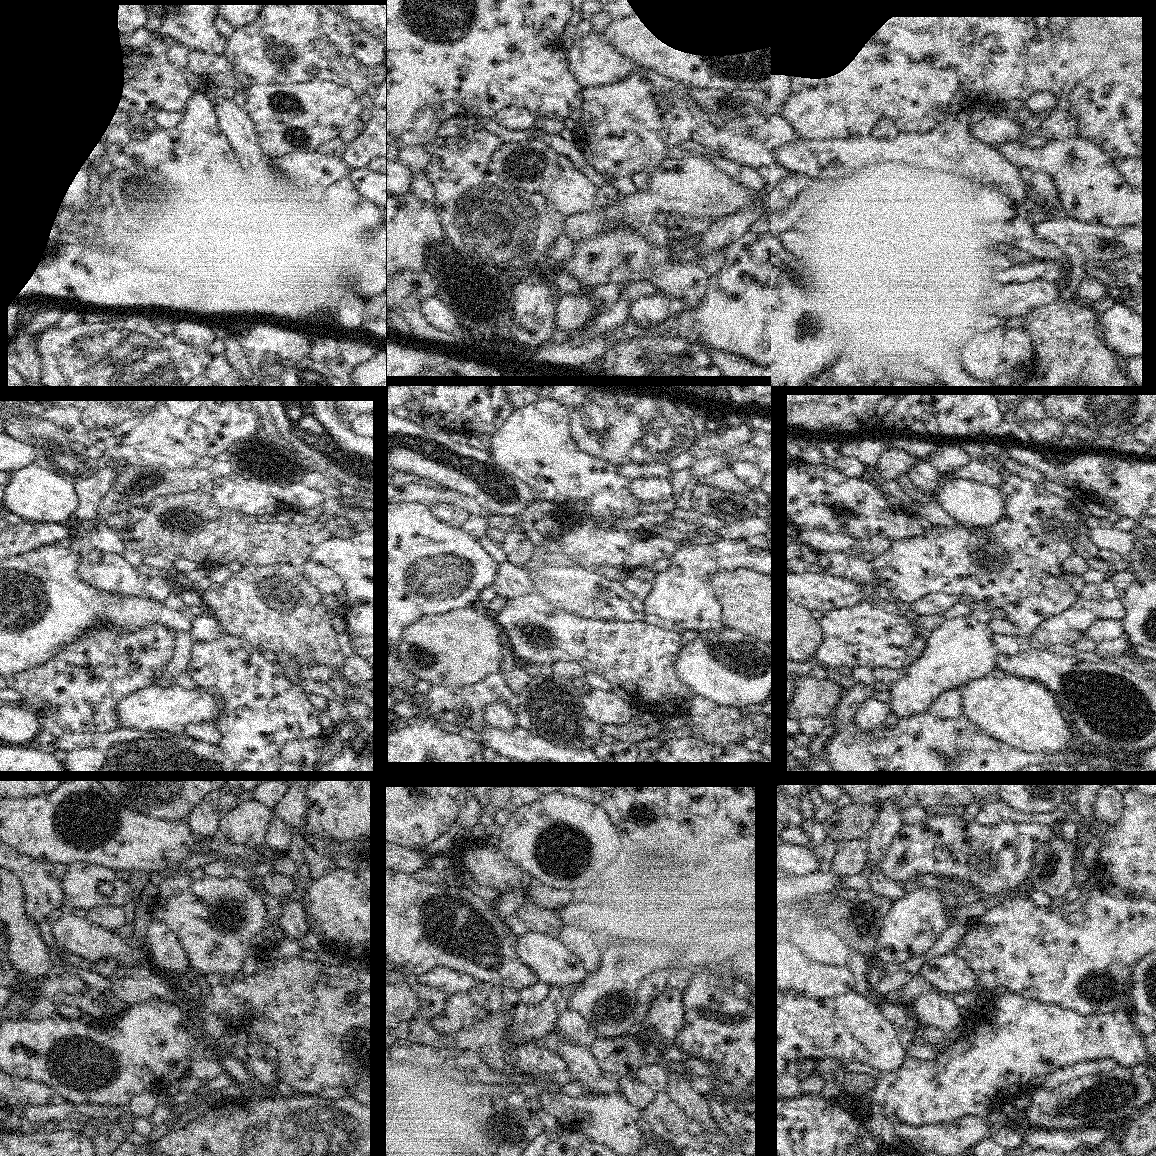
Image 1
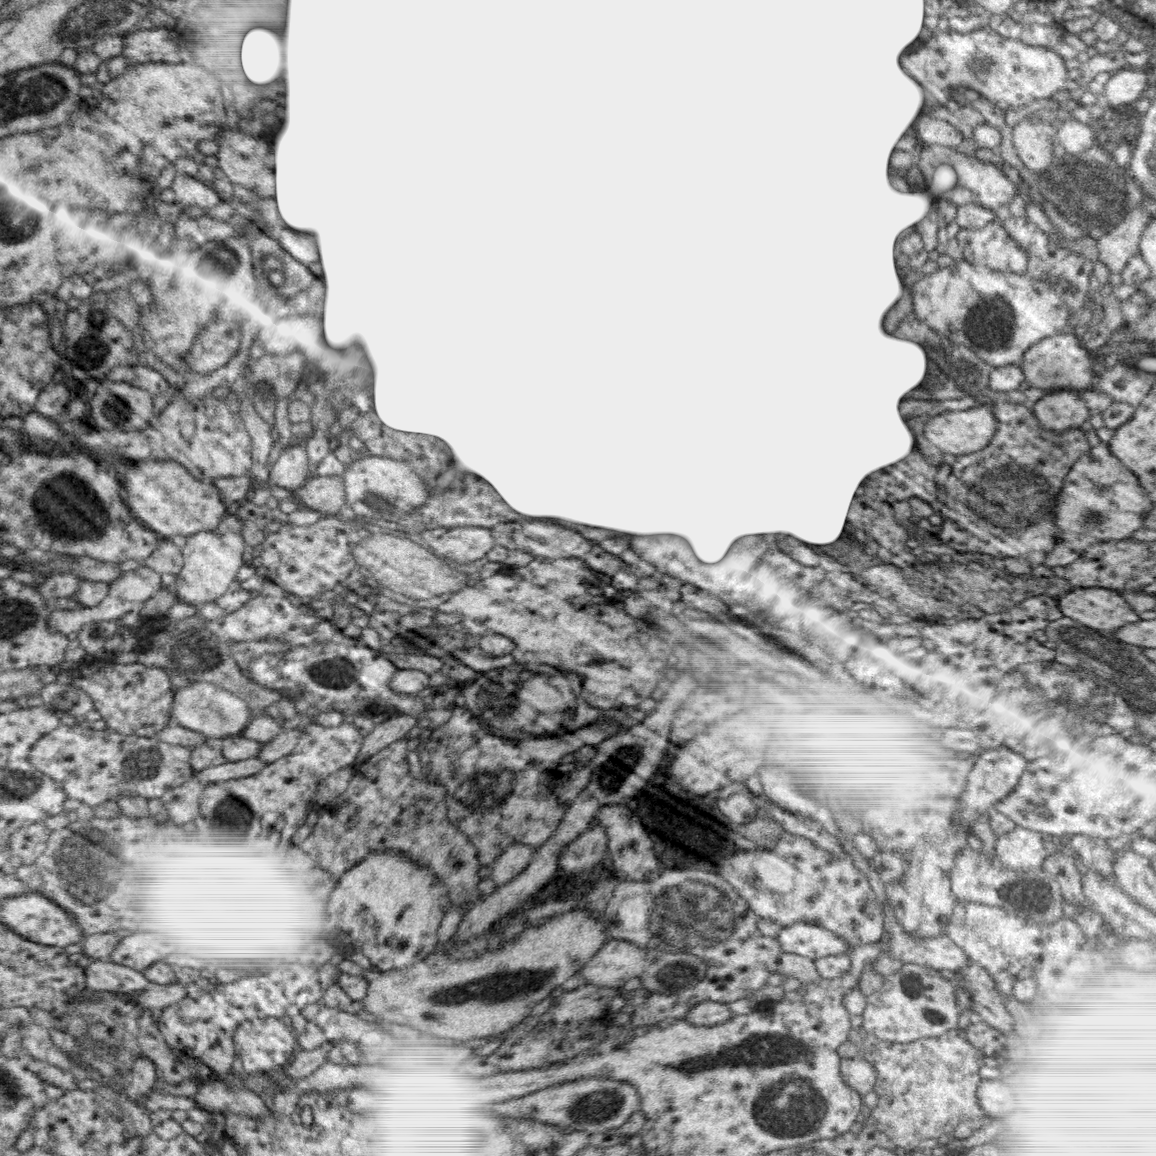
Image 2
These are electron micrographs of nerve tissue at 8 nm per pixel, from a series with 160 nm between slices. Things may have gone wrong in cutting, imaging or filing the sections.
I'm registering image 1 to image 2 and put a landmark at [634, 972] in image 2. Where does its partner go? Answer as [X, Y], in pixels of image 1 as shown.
[563, 176]

